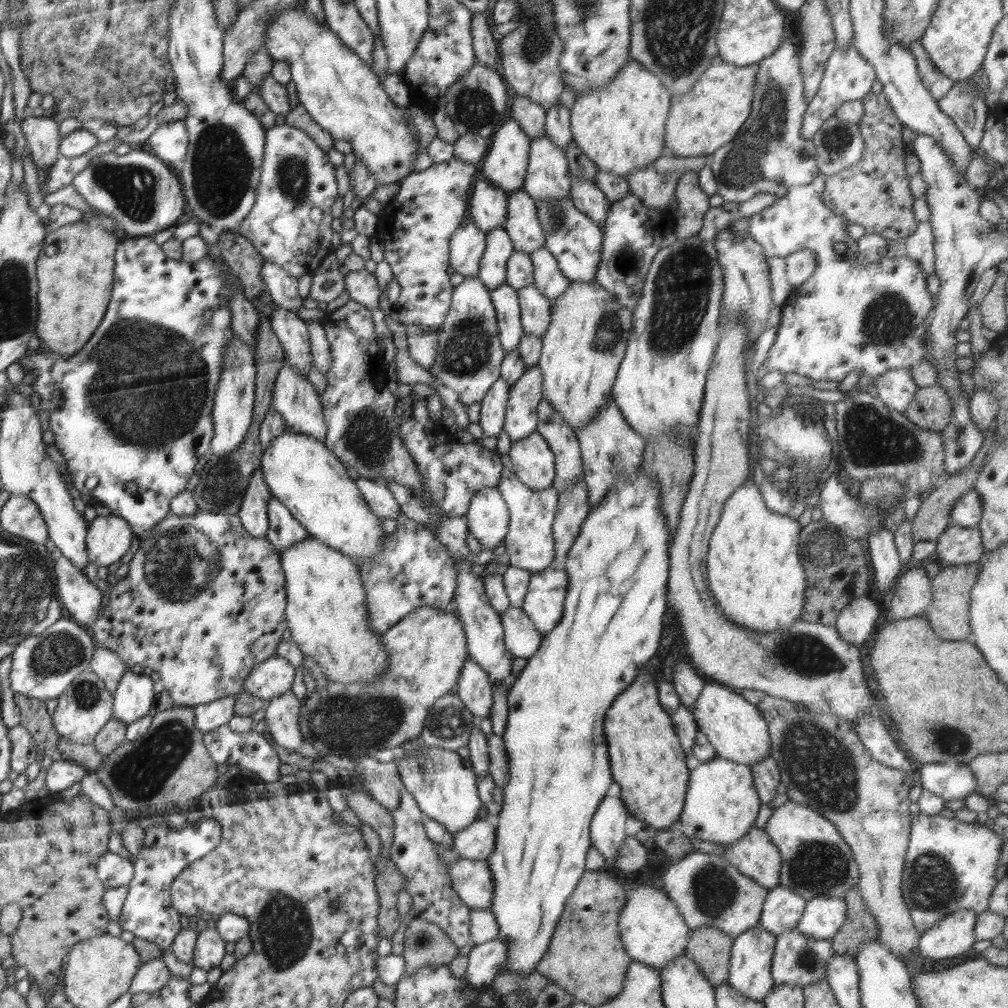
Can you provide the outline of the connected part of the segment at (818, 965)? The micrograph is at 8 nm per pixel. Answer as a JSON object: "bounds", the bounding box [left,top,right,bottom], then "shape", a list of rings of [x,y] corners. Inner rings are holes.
{"bounds":[771,930,832,988],"shape":[[[798,930],[780,934],[775,942],[775,954],[771,963],[774,984],[790,983],[804,988],[809,984],[825,980],[827,978],[826,967],[832,954],[832,943],[828,939],[810,939]]]}

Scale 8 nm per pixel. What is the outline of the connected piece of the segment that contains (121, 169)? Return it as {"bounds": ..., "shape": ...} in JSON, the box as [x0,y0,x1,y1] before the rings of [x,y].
{"bounds":[71,147,187,237],"shape":[[[140,147],[124,155],[110,151],[95,156],[71,183],[91,207],[116,219],[127,237],[154,236],[174,226],[187,209],[180,181],[168,167],[169,164]]]}

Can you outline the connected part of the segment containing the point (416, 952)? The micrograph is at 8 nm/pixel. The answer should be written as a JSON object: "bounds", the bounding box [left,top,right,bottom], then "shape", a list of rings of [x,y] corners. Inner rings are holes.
{"bounds":[403,918,459,975],"shape":[[[415,918],[406,929],[403,958],[404,975],[424,966],[444,966],[458,956],[459,948],[440,926]]]}

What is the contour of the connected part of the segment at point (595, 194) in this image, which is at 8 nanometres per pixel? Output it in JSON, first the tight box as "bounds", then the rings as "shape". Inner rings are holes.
{"bounds":[570,175,611,228],"shape":[[[571,175],[570,178],[571,200],[575,207],[602,228],[608,209],[611,207],[605,194],[597,187],[594,180],[590,182],[585,178]]]}

